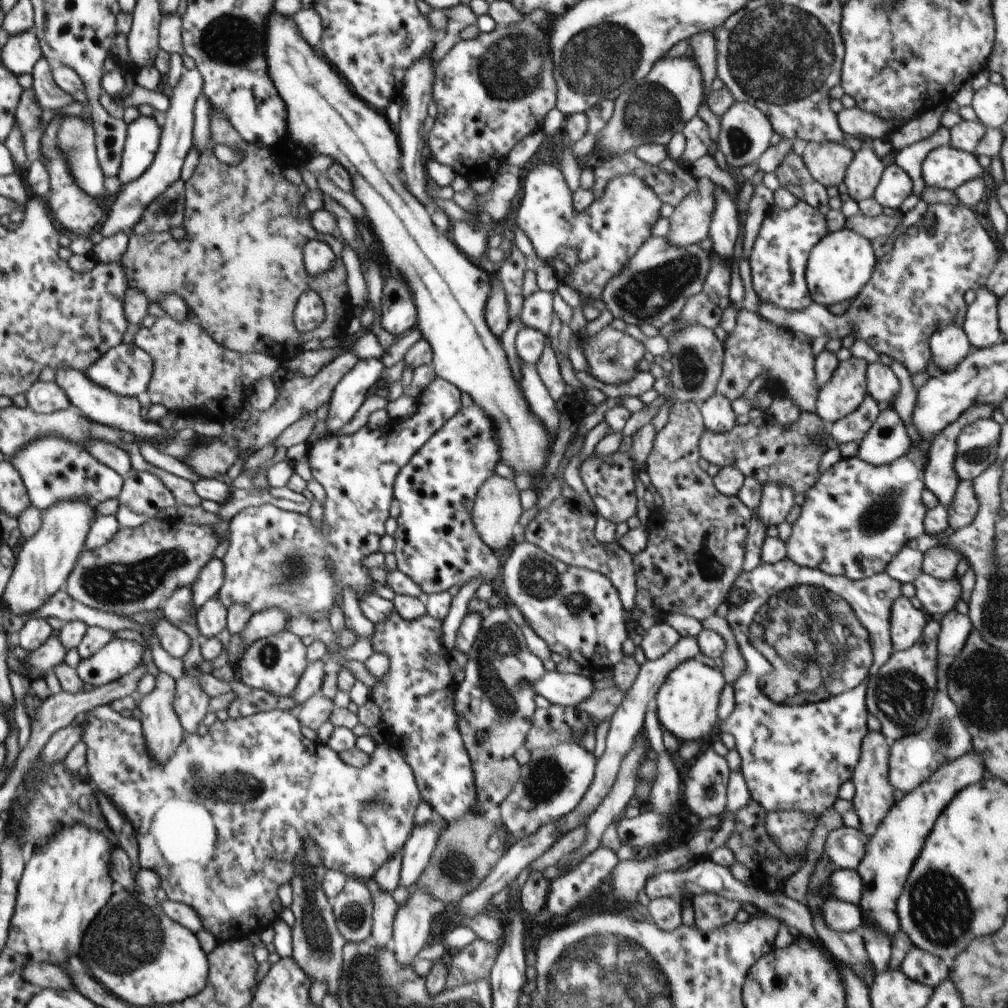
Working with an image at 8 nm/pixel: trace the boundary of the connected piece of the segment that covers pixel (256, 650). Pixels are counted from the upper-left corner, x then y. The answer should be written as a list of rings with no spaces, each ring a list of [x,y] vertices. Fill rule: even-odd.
[[[284,629],[278,634],[253,642],[246,648],[236,667],[240,671],[239,680],[251,689],[264,689],[279,697],[292,697],[308,663],[307,646],[290,629]]]

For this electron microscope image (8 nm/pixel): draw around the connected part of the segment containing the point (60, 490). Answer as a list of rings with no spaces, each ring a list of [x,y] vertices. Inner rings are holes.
[[[60,435],[36,437],[18,448],[8,461],[20,473],[31,504],[39,510],[64,501],[86,501],[95,507],[122,494],[119,473],[92,456],[81,444]]]

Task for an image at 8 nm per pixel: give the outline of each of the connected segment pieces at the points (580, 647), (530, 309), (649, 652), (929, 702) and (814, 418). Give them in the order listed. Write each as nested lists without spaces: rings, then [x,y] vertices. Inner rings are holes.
[[[526,540],[513,545],[510,556],[502,565],[502,582],[507,597],[518,607],[526,624],[544,640],[551,652],[558,652],[564,659],[575,660],[586,670],[592,666],[612,669],[623,659],[622,644],[629,637],[625,624],[626,612],[619,592],[608,577],[590,569],[568,566]]]
[[[536,291],[529,298],[523,300],[519,317],[527,327],[548,335],[554,315],[553,294]]]
[[[657,622],[642,632],[641,647],[648,661],[664,656],[680,640],[680,634],[666,622]]]
[[[929,617],[918,642],[903,651],[893,651],[878,672],[869,675],[866,708],[881,724],[885,738],[899,738],[916,734],[926,729],[933,707],[937,683],[937,638],[941,631],[939,618]]]
[[[768,412],[745,425],[736,425],[725,433],[706,429],[699,440],[699,451],[709,464],[736,467],[744,476],[754,477],[762,486],[776,483],[790,487],[794,494],[806,494],[820,478],[820,458],[830,449],[823,441],[825,421],[815,412],[800,413],[798,420],[784,426]]]

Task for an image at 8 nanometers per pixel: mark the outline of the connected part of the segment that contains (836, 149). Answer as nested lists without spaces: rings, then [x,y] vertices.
[[[810,142],[802,152],[802,160],[810,174],[826,188],[840,186],[855,157],[855,151],[845,142]]]

